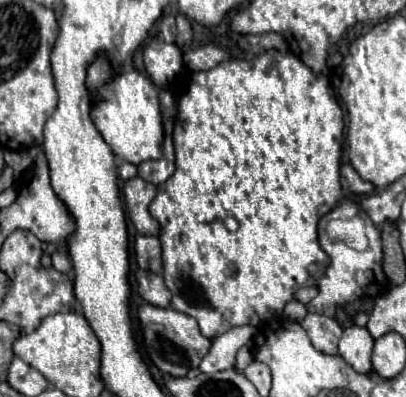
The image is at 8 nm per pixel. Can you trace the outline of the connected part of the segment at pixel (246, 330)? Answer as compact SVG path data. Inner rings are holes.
M245 325L245 327L233 327L227 333L211 339L211 349L201 361L199 369L203 373L217 373L223 369L233 369L237 351L243 345L251 345L253 335L255 335L255 327Z

